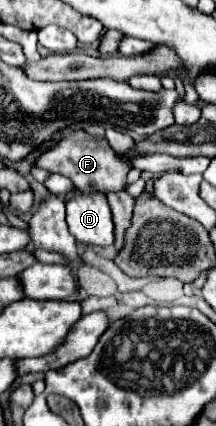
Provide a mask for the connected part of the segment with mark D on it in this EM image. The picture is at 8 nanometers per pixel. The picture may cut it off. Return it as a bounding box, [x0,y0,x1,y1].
[67,191,113,245]

